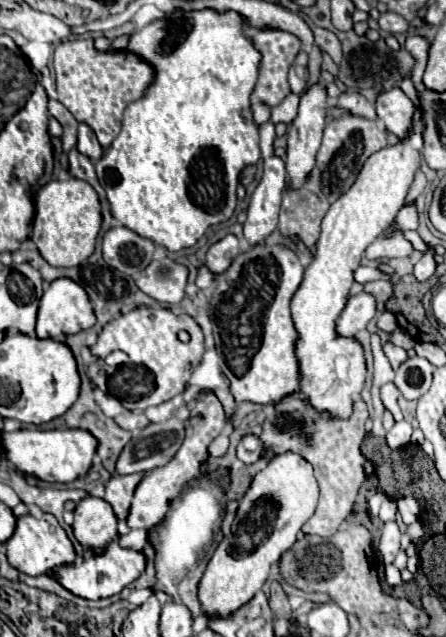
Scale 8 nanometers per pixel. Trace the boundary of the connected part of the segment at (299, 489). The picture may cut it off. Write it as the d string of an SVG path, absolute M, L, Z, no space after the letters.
M287 452L275 456L267 468L255 476L249 492L239 502L231 536L225 536L219 542L199 582L197 596L203 614L209 618L229 618L261 590L273 562L291 548L297 532L315 512L317 498L319 488L315 484L313 468L299 454Z

